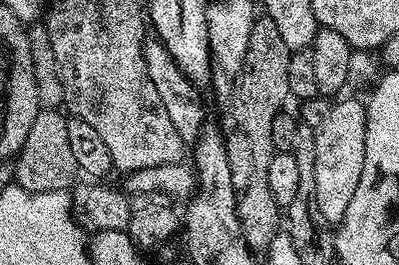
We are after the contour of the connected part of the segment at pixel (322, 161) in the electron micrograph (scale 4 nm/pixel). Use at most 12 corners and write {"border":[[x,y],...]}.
{"border":[[335,101],[316,130],[316,206],[332,226],[363,173],[366,108]]}

